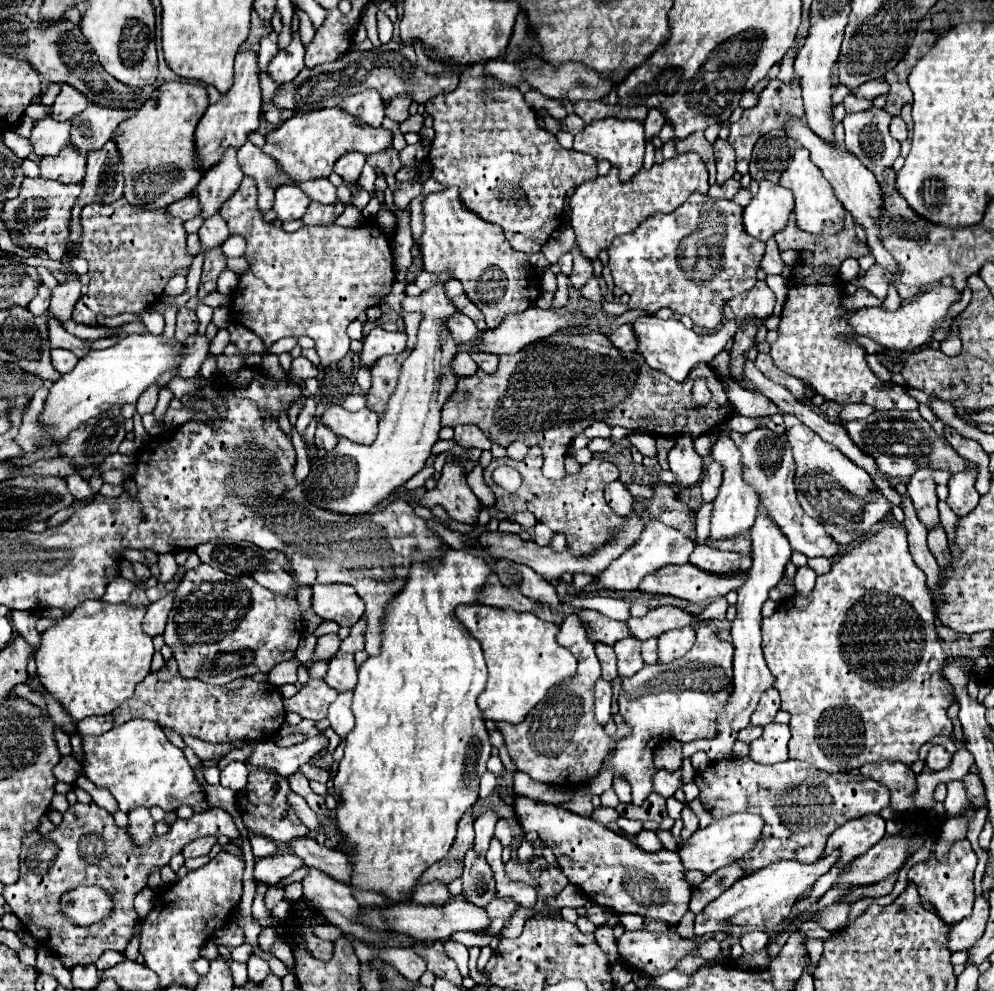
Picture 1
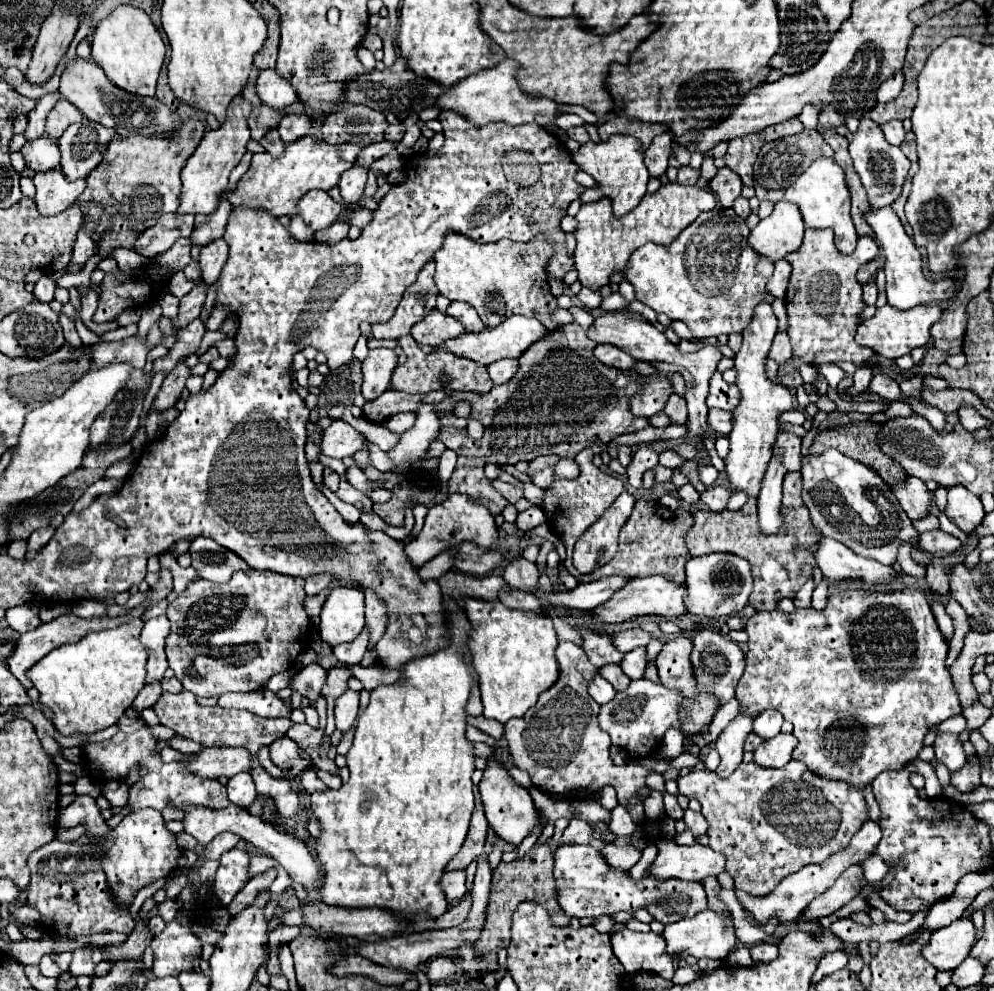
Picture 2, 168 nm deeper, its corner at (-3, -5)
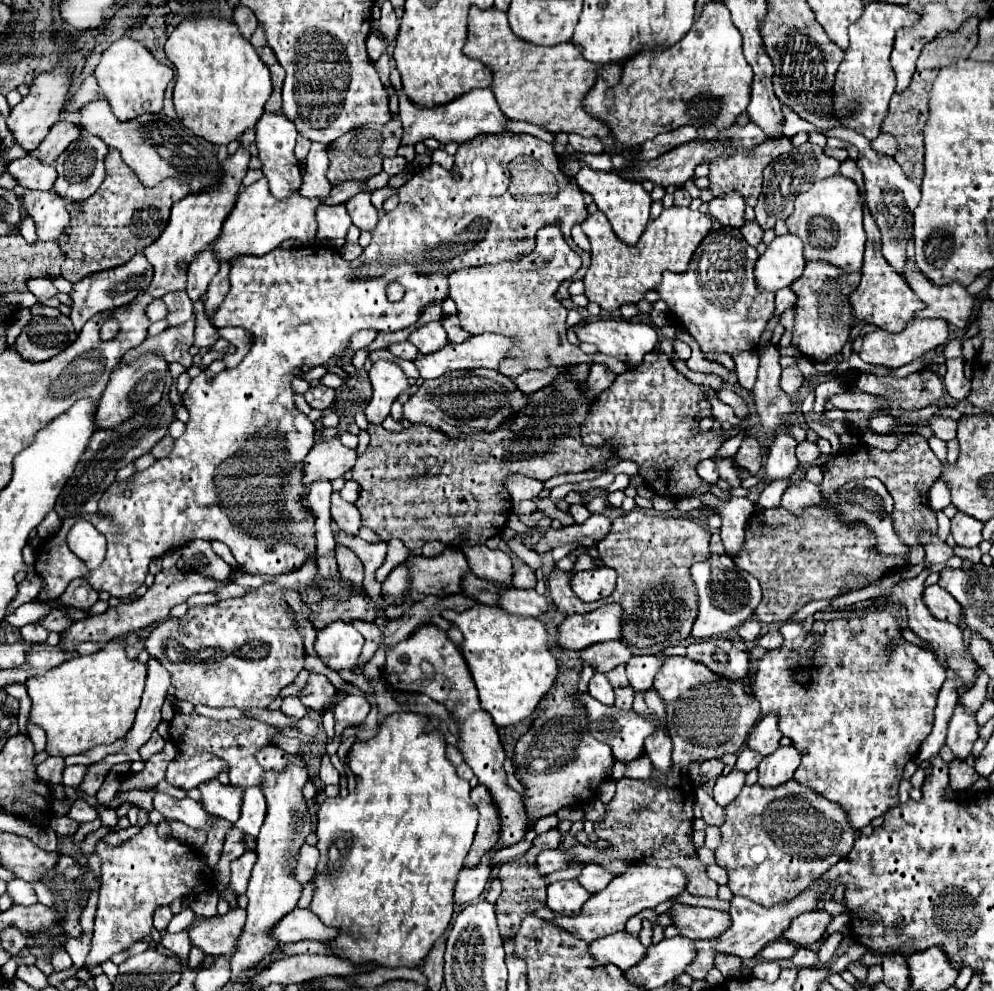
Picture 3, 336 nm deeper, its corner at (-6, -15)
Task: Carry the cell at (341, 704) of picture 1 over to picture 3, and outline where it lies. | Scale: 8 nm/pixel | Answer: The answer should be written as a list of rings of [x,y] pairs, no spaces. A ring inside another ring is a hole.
[[[347,695],[335,705],[335,721],[349,721],[349,723],[363,723],[369,715],[369,701],[361,695]]]

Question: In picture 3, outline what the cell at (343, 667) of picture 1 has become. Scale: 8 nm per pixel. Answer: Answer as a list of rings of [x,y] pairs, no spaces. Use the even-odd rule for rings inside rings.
[[[309,673],[309,679],[299,693],[301,693],[301,703],[305,703],[305,707],[321,711],[325,703],[335,695],[335,687],[329,683],[325,675]]]

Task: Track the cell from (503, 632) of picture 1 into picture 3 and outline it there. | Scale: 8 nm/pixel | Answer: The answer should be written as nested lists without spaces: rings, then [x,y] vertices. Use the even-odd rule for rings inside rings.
[[[481,603],[461,613],[447,609],[441,617],[455,623],[463,633],[459,651],[479,687],[481,709],[493,717],[493,723],[497,727],[507,727],[531,717],[559,671],[557,659],[547,645],[545,625],[539,619],[511,615],[501,607]]]

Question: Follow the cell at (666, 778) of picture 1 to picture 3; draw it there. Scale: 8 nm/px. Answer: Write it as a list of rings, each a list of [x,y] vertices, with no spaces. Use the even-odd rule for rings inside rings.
[[[793,779],[771,789],[765,789],[761,785],[745,785],[741,795],[725,807],[725,813],[727,821],[719,827],[723,833],[723,843],[715,851],[717,863],[729,873],[729,889],[733,891],[733,895],[747,897],[763,907],[773,907],[781,901],[795,899],[797,893],[805,891],[819,875],[823,875],[829,867],[849,855],[857,835],[839,805],[827,801],[809,787],[795,783]]]

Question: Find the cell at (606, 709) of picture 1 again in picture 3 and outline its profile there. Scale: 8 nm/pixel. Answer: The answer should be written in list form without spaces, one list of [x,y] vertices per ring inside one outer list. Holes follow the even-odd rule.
[[[595,673],[591,683],[589,683],[589,695],[595,697],[597,701],[601,701],[603,705],[613,705],[615,697],[613,697],[613,687],[609,683],[609,679],[601,673]]]

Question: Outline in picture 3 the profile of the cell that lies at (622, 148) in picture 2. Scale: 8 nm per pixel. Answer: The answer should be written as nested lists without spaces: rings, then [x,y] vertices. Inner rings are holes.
[[[587,165],[581,167],[581,171],[577,173],[577,185],[589,193],[597,205],[597,209],[601,213],[605,213],[605,217],[609,219],[615,235],[627,243],[627,245],[635,245],[639,241],[639,237],[643,235],[647,223],[649,223],[649,209],[651,209],[651,197],[649,193],[641,187],[641,183],[635,183],[635,181],[625,181],[621,179],[615,171],[595,171]]]

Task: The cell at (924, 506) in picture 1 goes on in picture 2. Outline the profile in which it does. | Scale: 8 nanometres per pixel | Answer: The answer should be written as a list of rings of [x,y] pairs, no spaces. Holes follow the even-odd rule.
[[[934,529],[934,531],[924,531],[920,533],[920,541],[918,545],[928,551],[928,553],[938,553],[938,551],[946,551],[946,553],[952,553],[956,549],[960,549],[962,541],[952,537],[950,533],[944,533],[942,529]]]

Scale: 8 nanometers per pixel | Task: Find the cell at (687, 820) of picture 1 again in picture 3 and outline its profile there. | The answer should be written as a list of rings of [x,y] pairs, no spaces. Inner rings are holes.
[[[707,827],[705,833],[707,833],[707,837],[705,837],[705,847],[711,849],[711,851],[715,851],[715,849],[721,845],[721,831],[719,831],[717,827]]]

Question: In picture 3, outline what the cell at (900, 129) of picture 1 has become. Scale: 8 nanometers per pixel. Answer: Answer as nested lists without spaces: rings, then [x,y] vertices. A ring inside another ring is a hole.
[[[881,133],[877,139],[873,139],[871,141],[871,147],[877,151],[877,153],[881,153],[881,155],[895,155],[897,153],[897,141],[895,141],[895,137],[893,135],[889,135],[889,133]]]

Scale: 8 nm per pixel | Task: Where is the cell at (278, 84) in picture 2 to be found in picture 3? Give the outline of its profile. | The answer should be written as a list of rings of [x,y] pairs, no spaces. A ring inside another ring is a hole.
[[[263,113],[263,117],[255,125],[255,145],[259,149],[259,159],[263,163],[261,171],[269,181],[269,191],[277,199],[287,199],[287,195],[297,193],[301,187],[301,163],[293,155],[295,141],[297,141],[297,129],[293,121],[289,121],[285,115],[275,115],[275,113]]]

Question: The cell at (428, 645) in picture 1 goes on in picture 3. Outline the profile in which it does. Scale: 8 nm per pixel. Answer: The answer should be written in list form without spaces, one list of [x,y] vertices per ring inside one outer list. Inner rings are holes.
[[[393,713],[385,719],[385,723],[379,727],[377,737],[361,743],[353,743],[353,751],[349,755],[349,769],[353,775],[357,775],[357,787],[347,797],[333,797],[327,799],[321,809],[317,811],[317,849],[321,851],[315,877],[313,877],[313,901],[309,905],[309,911],[319,915],[321,921],[325,921],[327,927],[339,929],[337,939],[327,941],[327,947],[333,949],[337,957],[343,957],[351,961],[357,967],[365,965],[377,965],[377,967],[421,967],[427,953],[431,951],[433,943],[447,931],[451,917],[453,917],[453,889],[457,883],[457,873],[463,869],[463,861],[471,849],[475,827],[477,827],[477,807],[471,803],[469,797],[469,783],[461,777],[457,777],[455,767],[445,757],[445,741],[439,731],[423,733],[423,727],[427,725],[427,719],[417,713]]]

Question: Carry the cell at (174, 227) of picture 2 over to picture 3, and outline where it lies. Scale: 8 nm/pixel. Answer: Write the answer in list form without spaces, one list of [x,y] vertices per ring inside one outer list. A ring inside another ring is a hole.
[[[137,253],[129,263],[109,269],[109,271],[99,271],[93,275],[87,275],[85,279],[81,279],[81,283],[73,285],[71,291],[71,321],[75,325],[75,331],[79,333],[83,323],[89,321],[93,315],[101,313],[101,311],[109,311],[109,309],[117,309],[123,307],[127,303],[131,303],[139,291],[143,291],[145,287],[149,287],[149,281],[153,277],[153,269],[149,265],[149,261],[145,259],[143,253]]]

